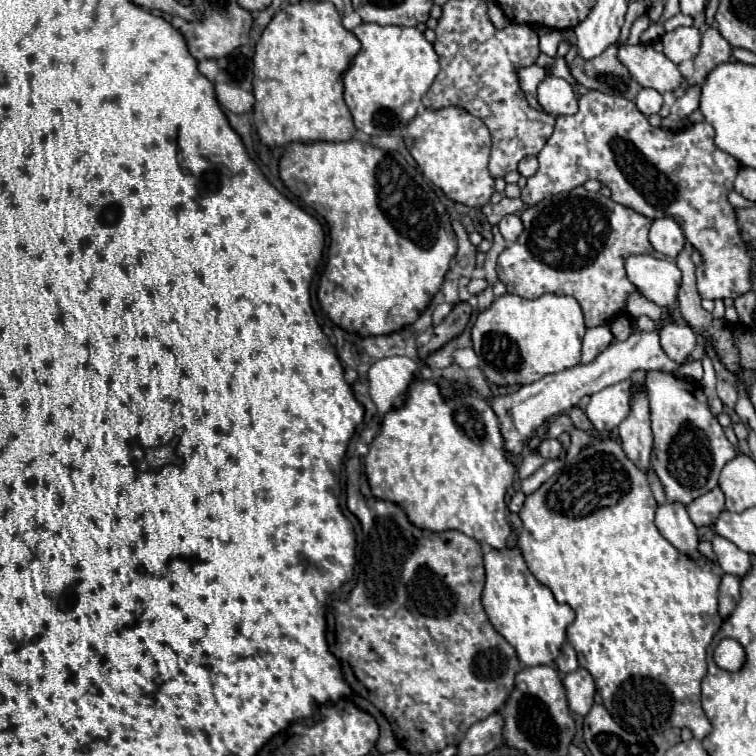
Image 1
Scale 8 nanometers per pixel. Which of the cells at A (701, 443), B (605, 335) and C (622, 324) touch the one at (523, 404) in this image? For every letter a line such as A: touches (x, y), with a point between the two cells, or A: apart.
A: touches (660, 371)
B: touches (598, 354)
C: touches (626, 338)

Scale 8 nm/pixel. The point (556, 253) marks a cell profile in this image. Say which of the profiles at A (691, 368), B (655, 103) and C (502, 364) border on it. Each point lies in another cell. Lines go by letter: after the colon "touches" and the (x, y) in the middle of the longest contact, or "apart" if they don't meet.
A: apart
B: apart
C: touches (557, 294)

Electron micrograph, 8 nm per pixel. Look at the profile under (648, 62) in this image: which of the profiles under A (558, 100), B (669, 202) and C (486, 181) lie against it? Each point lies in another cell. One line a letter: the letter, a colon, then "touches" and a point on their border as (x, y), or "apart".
A: apart
B: apart
C: apart

